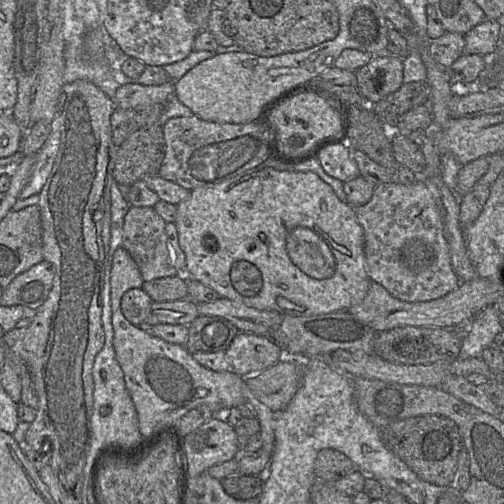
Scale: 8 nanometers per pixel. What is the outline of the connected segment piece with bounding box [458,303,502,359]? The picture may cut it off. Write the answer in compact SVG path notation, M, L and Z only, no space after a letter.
M495 303L485 307L467 324L458 358L481 358L483 350L493 345L501 330L500 314Z

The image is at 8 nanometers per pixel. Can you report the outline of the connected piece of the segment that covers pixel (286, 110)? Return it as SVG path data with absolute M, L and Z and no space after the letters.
M313 93L299 94L274 105L266 116L275 151L284 158L295 158L313 149L317 143L340 130L338 115Z

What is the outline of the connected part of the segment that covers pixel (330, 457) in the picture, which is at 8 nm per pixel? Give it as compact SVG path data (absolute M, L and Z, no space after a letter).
M334 449L319 451L314 463L315 479L326 483L333 483L356 470L347 456Z

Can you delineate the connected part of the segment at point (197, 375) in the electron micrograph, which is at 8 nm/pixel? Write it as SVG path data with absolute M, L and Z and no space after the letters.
M120 247L116 249L110 273L113 347L124 374L125 386L137 411L141 435L150 438L164 430L177 432L179 419L199 405L207 405L213 417L221 417L230 408L245 404L255 409L260 422L262 449L272 456L277 413L253 395L240 375L230 370L213 371L200 365L183 345L153 337L123 316L123 294L132 288L142 288L143 282L140 270L128 252Z

